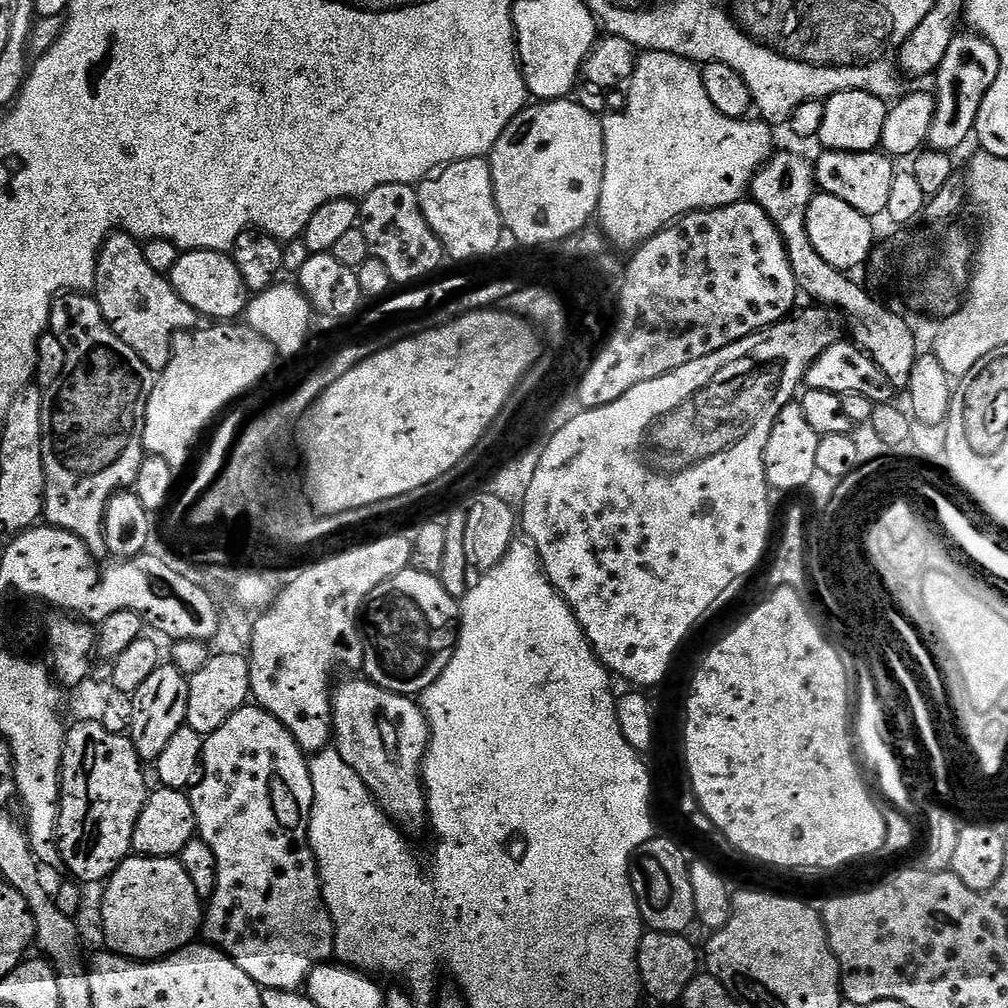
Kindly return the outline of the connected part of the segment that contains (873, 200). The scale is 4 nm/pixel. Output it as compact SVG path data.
M824 150L821 153L821 156L814 160L817 189L826 194L834 194L834 198L842 198L842 202L854 206L854 210L858 210L864 216L883 217L886 213L886 201L890 198L890 185L897 174L897 169L892 168L893 161L880 150L870 152Z

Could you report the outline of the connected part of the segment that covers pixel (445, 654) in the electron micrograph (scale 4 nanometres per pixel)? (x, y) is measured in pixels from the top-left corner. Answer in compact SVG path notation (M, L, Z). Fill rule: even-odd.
M414 567L403 568L398 574L394 574L394 578L386 578L386 582L382 582L382 586L378 586L370 595L368 595L368 603L362 613L362 639L364 642L364 667L363 675L372 683L377 684L382 690L390 690L399 696L419 697L421 692L425 692L427 688L433 684L442 674L442 670L446 670L446 666L450 662L450 658L456 649L456 638L460 627L460 606L457 597L452 596L446 586L442 586L439 575L431 576L422 570Z

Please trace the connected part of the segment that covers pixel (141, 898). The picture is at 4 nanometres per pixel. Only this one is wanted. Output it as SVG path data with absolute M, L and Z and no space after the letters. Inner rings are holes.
M129 855L104 884L101 924L107 951L128 960L163 960L197 939L202 928L202 901L179 859Z

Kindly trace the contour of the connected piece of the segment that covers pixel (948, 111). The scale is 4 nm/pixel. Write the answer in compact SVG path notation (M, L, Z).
M961 31L946 49L946 58L942 58L940 67L934 73L936 88L936 109L934 120L930 122L930 134L927 147L934 152L955 153L955 148L963 146L976 131L978 110L990 90L994 86L994 78L998 78L1000 59L998 50L990 46L986 37L975 31Z

